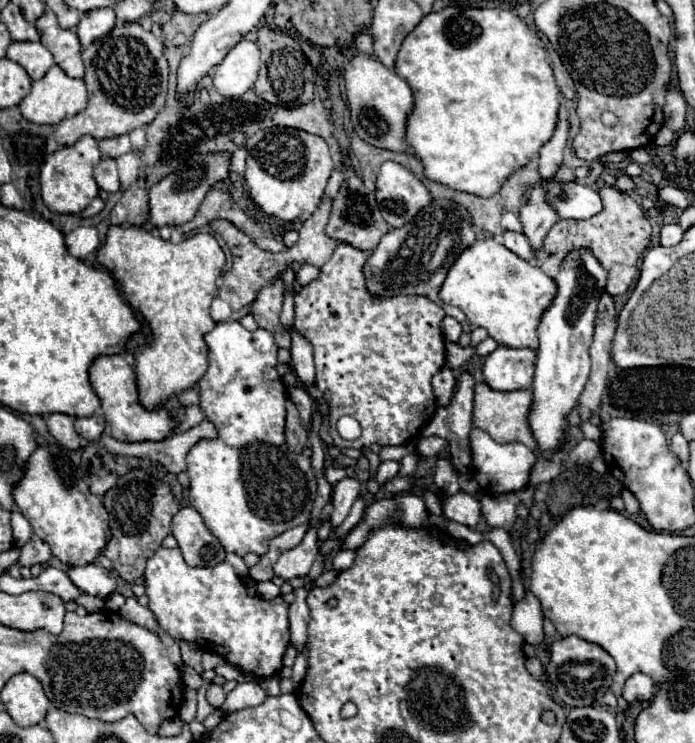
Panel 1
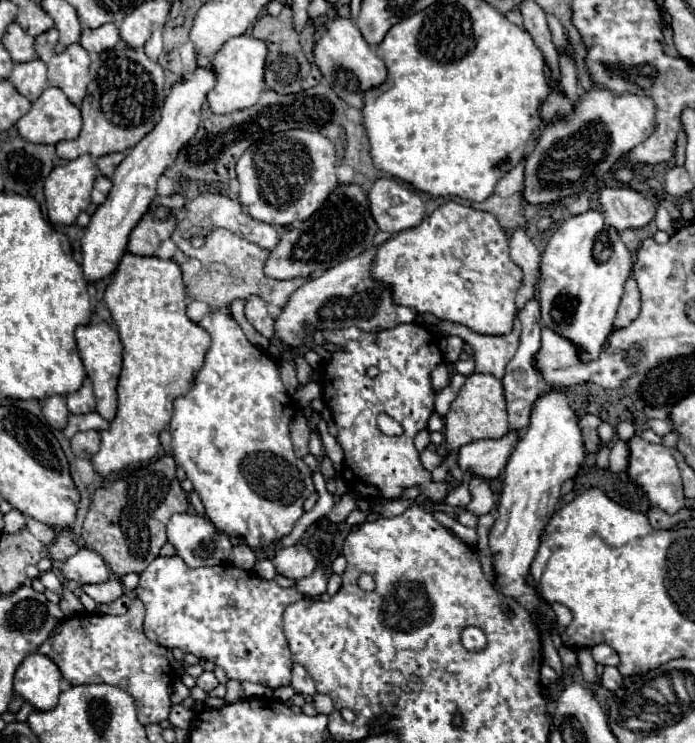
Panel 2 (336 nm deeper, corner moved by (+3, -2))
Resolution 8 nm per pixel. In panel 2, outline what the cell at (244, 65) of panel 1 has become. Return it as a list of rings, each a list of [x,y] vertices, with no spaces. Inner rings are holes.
[[[238,35],[224,43],[224,47],[212,57],[210,69],[216,73],[216,85],[208,93],[208,107],[216,115],[234,113],[248,109],[258,103],[260,93],[264,91],[264,61],[266,61],[266,43],[250,35]]]

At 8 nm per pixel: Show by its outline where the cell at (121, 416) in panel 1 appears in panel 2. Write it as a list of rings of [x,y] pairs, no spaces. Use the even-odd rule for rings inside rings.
[[[88,323],[80,325],[76,329],[76,343],[80,357],[84,355],[82,363],[86,367],[86,373],[94,385],[94,397],[96,397],[96,411],[106,419],[112,421],[116,415],[116,385],[118,375],[122,369],[122,343],[118,337],[118,331],[110,323]]]

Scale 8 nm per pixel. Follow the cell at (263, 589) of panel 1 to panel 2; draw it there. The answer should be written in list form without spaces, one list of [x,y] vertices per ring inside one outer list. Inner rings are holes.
[[[260,559],[260,561],[256,561],[256,565],[254,565],[254,573],[256,573],[258,577],[262,577],[262,579],[274,579],[276,569],[274,569],[274,565],[272,565],[268,559]]]

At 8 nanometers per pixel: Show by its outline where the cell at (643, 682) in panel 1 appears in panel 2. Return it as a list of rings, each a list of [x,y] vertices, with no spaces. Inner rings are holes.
[[[604,667],[604,673],[600,679],[602,679],[602,687],[606,687],[610,691],[616,691],[622,685],[622,675],[616,667]]]

